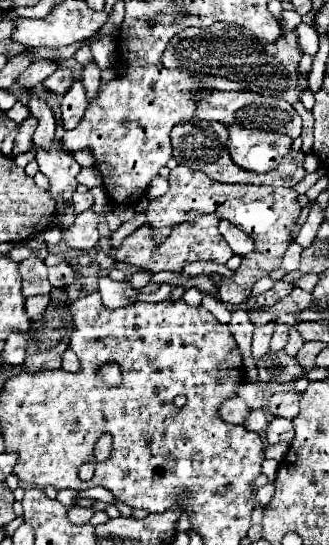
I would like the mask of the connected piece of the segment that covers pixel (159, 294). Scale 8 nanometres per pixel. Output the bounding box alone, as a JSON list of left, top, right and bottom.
[133,283,173,303]

